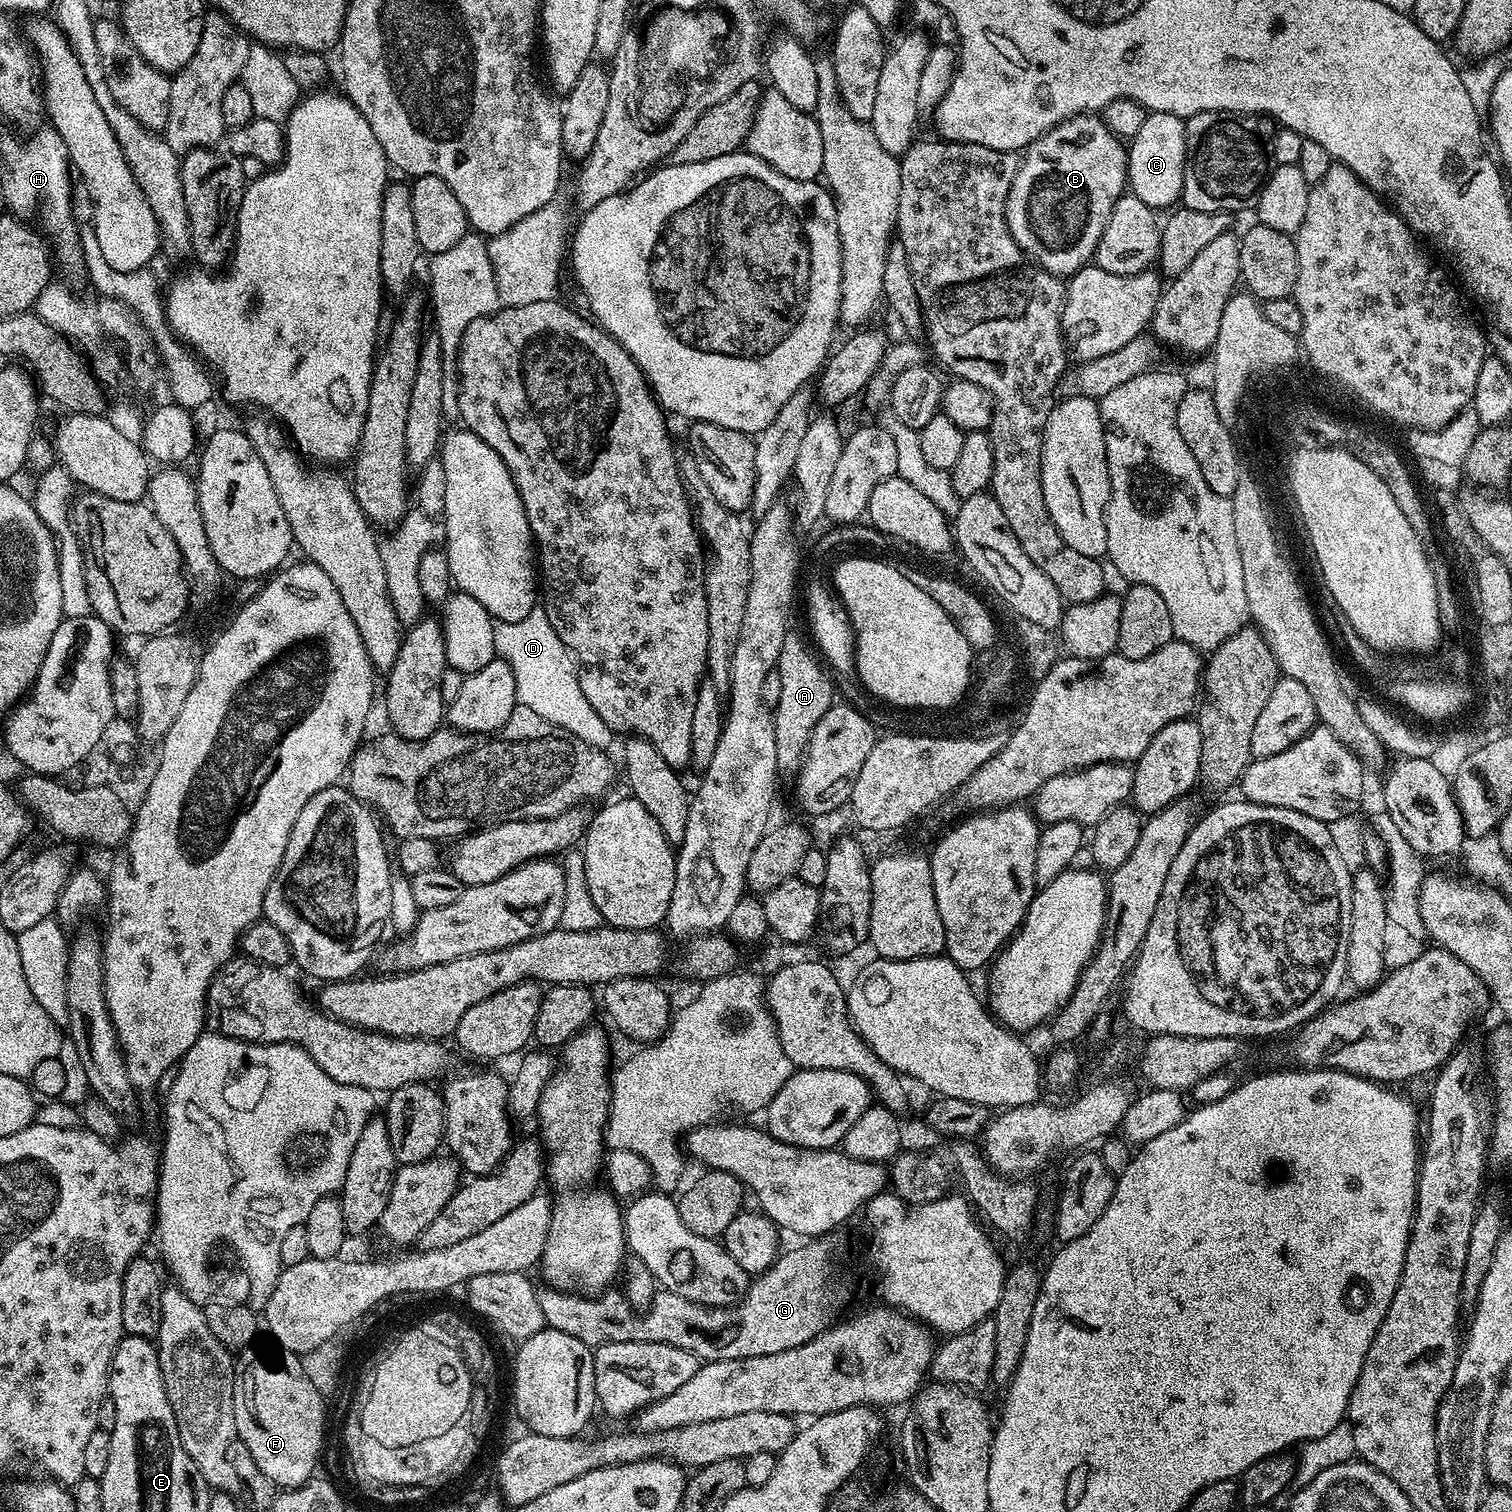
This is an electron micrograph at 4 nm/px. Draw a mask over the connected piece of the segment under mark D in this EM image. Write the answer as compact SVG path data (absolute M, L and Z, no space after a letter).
M543 607L532 608L530 614L526 614L526 618L522 618L522 622L506 622L506 625L508 628L495 625L494 646L497 657L506 661L514 670L517 701L523 707L534 710L534 714L542 714L542 718L546 718L546 722L574 734L574 738L582 738L582 742L601 750L611 749L614 733L611 728L606 726L606 722L602 722L602 718L598 718L598 714L594 710L594 706L590 706L586 694L582 694L580 673L575 660L572 659L572 653L568 651L562 638L558 638L554 626L550 626L550 618L545 614Z

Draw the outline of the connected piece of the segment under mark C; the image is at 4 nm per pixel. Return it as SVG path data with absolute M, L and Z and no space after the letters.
M1149 112L1138 134L1130 138L1128 149L1128 183L1131 195L1142 198L1153 210L1171 209L1184 189L1186 150L1185 121L1169 112Z

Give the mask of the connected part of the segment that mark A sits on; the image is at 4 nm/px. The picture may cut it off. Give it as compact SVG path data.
M790 634L782 646L782 654L778 654L776 673L782 681L782 694L774 709L774 746L778 746L778 766L784 774L788 771L791 773L804 759L814 726L818 726L822 714L826 714L826 710L830 710L834 703L833 677L826 671L817 653L812 652L808 652L807 646L796 634Z

